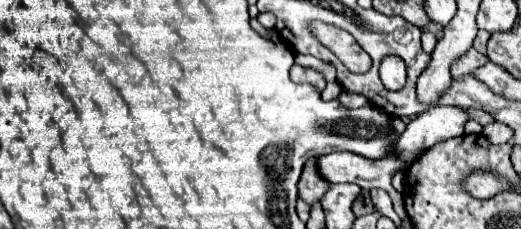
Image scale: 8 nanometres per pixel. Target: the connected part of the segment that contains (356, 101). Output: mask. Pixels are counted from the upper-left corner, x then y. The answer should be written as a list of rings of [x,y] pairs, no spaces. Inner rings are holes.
[[[342,90],[338,100],[340,100],[340,102],[344,102],[348,108],[360,108],[362,104],[366,104],[366,98],[364,98],[364,96],[354,94],[354,92],[348,92],[348,90]]]

